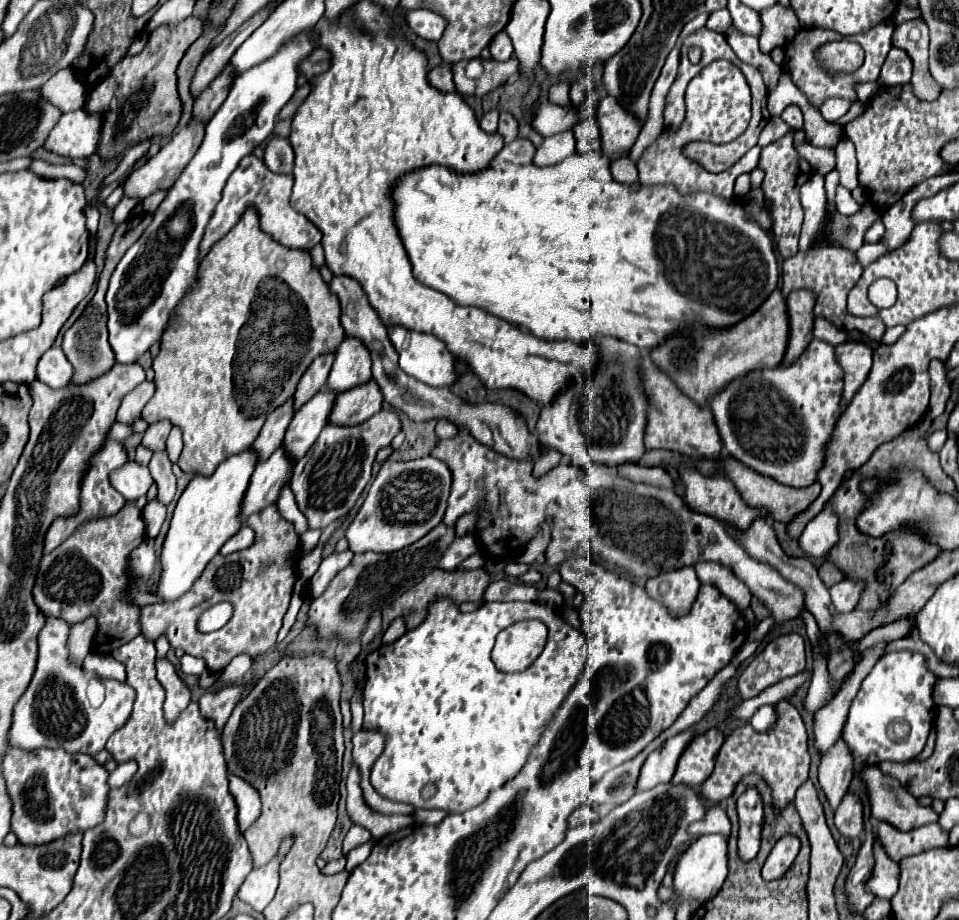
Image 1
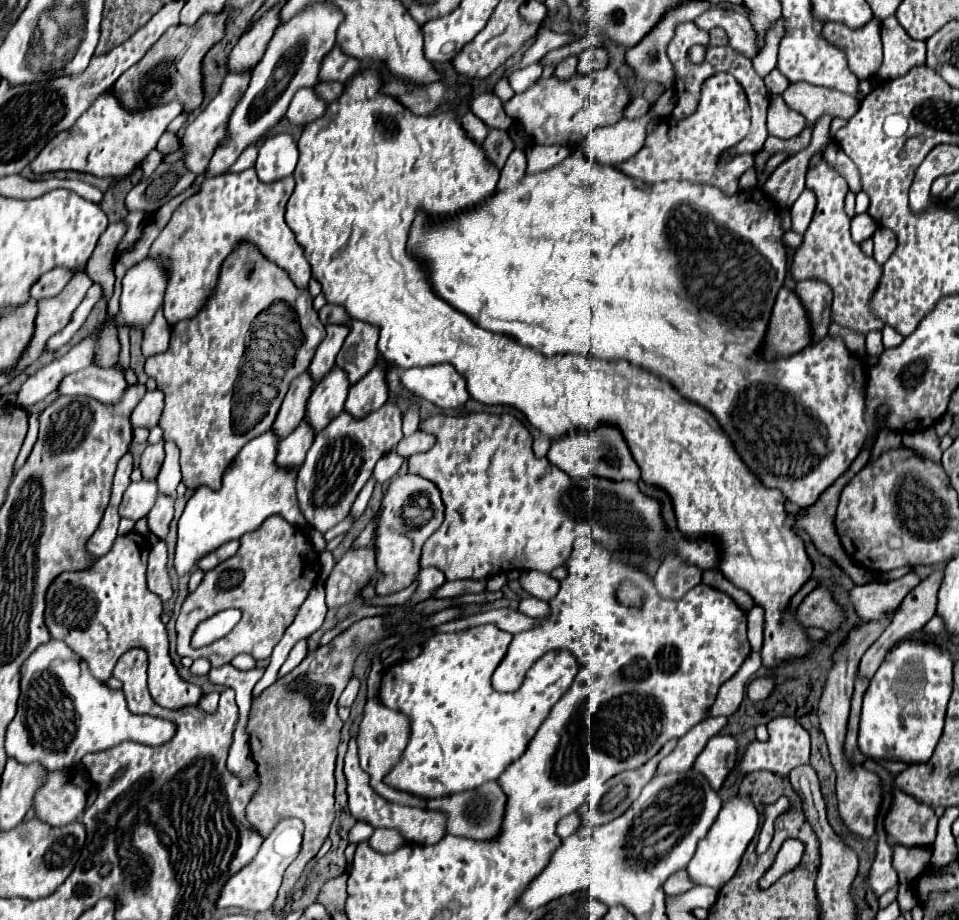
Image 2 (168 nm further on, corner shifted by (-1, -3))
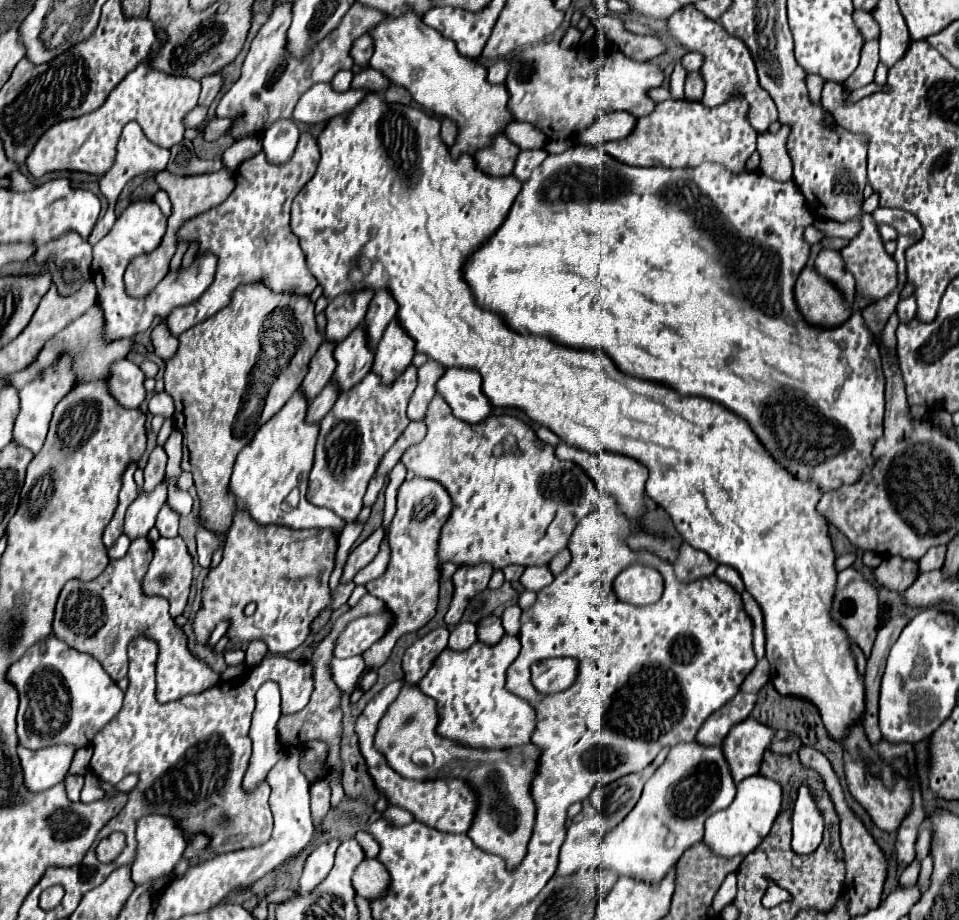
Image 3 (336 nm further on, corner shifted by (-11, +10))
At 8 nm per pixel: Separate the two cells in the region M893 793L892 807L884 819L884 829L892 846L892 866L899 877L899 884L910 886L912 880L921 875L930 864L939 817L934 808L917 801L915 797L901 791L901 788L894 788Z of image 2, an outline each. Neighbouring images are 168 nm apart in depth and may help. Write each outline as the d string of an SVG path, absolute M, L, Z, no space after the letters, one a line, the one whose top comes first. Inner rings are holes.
M894 788L892 807L886 813L884 829L890 843L913 847L933 846L939 817L935 809Z
M893 844L892 866L899 877L900 886L910 886L912 880L929 866L933 846L913 847Z

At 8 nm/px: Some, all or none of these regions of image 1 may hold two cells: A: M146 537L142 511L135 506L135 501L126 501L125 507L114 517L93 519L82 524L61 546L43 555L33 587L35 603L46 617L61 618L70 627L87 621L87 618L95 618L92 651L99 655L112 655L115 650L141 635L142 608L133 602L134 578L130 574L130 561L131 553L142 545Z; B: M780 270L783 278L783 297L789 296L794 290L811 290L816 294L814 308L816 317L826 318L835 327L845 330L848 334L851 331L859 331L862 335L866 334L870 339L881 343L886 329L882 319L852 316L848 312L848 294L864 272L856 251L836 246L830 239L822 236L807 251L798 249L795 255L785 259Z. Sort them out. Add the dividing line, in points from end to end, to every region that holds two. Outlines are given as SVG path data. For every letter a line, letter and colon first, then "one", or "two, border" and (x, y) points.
A: one
B: one

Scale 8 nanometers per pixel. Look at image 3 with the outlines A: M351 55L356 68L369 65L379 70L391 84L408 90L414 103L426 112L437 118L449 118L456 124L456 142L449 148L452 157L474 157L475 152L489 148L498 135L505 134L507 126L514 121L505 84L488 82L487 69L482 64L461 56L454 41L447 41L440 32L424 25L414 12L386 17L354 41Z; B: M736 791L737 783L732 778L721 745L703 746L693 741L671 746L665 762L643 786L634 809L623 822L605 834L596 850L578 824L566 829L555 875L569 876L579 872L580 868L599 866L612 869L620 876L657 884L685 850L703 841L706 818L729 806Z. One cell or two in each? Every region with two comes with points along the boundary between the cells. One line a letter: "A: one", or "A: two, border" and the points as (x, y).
A: two, border (369, 33), (374, 44), (369, 64)
B: one

